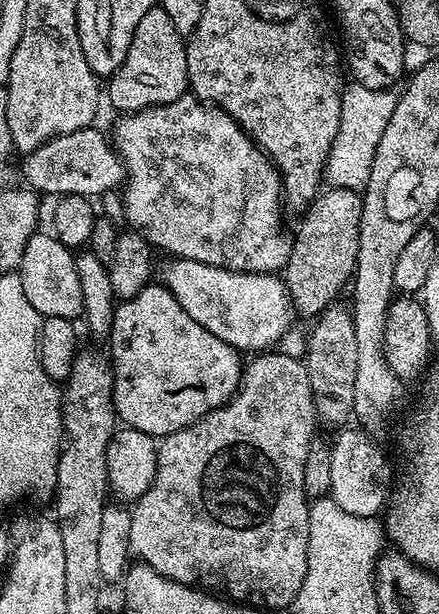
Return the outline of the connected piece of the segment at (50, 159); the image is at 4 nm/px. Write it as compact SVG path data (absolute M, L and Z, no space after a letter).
M88 127L59 134L34 152L26 154L20 160L21 175L24 179L22 182L36 192L51 193L54 197L94 197L93 195L101 195L115 187L117 189L126 178L123 163L110 140L97 130L98 128Z

